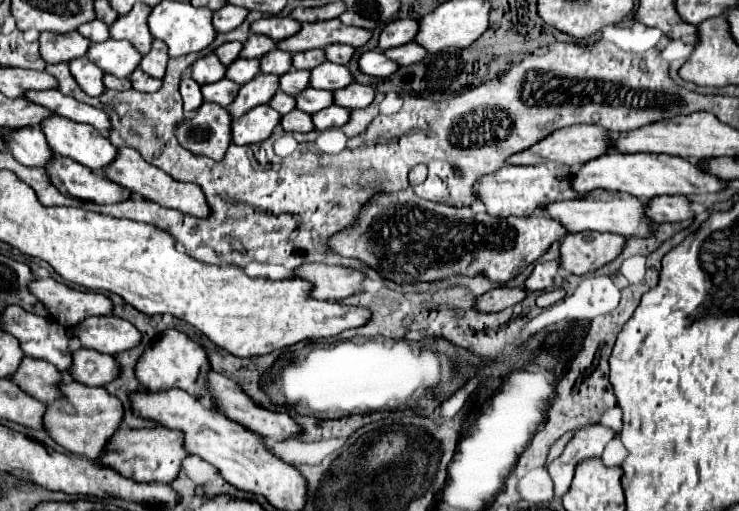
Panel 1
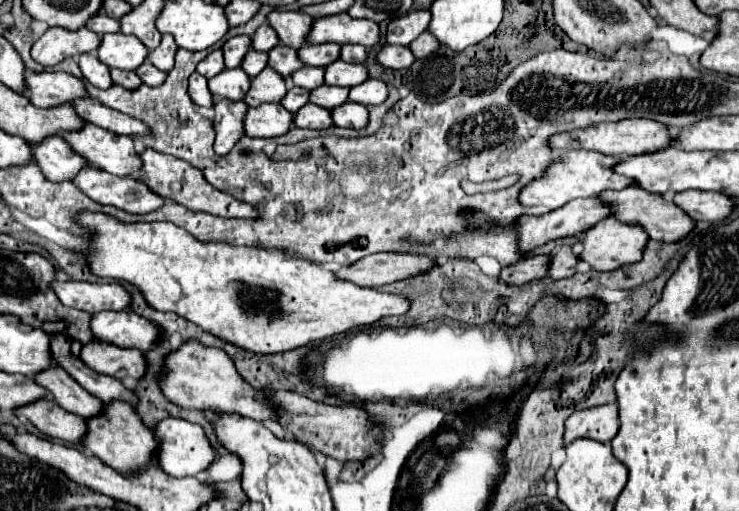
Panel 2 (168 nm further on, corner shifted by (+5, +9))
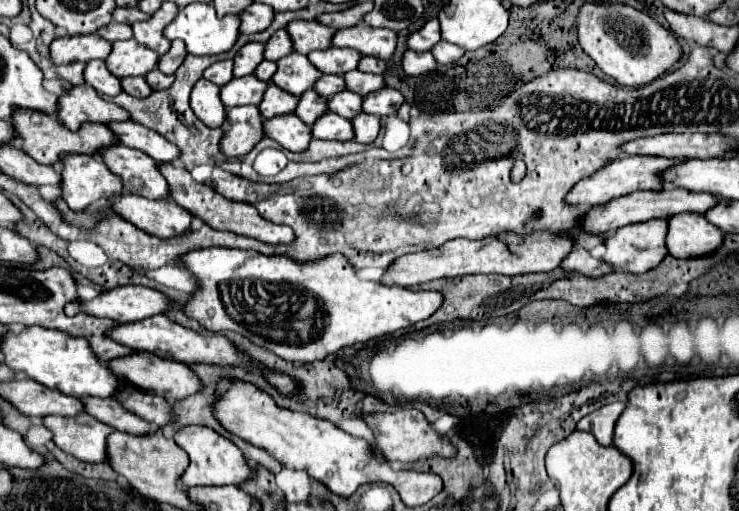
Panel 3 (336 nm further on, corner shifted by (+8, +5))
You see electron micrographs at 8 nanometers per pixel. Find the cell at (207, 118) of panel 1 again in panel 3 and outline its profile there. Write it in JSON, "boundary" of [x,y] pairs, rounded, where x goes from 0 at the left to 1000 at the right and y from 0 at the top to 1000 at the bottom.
{"boundary":[[[319,207],[306,219],[309,254],[298,274],[298,297],[309,309],[336,301],[355,262],[355,227],[346,207]]]}

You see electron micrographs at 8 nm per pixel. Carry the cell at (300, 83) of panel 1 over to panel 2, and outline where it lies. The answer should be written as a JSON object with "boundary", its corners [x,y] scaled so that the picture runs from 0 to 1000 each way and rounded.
{"boundary":[[[407,133],[394,149],[394,164],[426,176],[440,164],[440,133]]]}

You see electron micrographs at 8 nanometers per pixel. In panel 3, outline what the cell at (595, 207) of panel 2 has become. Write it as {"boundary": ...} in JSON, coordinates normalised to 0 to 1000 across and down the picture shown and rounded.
{"boundary":[[[901,364],[890,376],[855,376],[839,387],[831,387],[825,395],[820,395],[820,403],[804,403],[798,407],[798,423],[793,423],[793,431],[788,431],[788,450],[793,450],[796,458],[804,462],[815,462],[823,454],[834,454],[836,446],[847,442],[847,438],[858,438],[858,434],[874,434],[880,427],[899,427],[899,423],[912,423],[920,415],[945,415],[953,419],[958,407],[963,407],[972,395],[969,384],[963,380],[953,380],[953,376],[931,376],[923,368],[912,368],[912,364]]]}

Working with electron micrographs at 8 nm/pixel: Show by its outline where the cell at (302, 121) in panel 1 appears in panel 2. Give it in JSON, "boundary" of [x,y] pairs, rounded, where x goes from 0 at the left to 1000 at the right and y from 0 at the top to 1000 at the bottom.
{"boundary":[[[415,204],[407,219],[399,223],[399,243],[405,250],[421,250],[421,254],[440,254],[451,247],[448,215],[434,211],[429,204]]]}

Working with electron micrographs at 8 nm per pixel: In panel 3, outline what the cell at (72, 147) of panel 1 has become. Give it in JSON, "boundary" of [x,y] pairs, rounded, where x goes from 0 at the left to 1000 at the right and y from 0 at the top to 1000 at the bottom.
{"boundary":[[[154,282],[154,290],[138,290],[138,297],[133,297],[138,317],[165,352],[168,372],[176,380],[187,380],[203,391],[214,391],[214,387],[227,387],[227,360],[219,348],[219,341],[214,337],[214,321],[195,297],[165,286],[165,282]]]}

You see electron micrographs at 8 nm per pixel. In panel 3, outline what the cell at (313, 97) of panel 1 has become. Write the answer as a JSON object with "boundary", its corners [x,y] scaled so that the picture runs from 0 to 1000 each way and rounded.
{"boundary":[[[463,176],[463,180],[452,184],[452,188],[447,188],[444,215],[463,227],[463,231],[468,231],[468,235],[474,235],[490,215],[490,188],[479,184],[474,176]]]}

